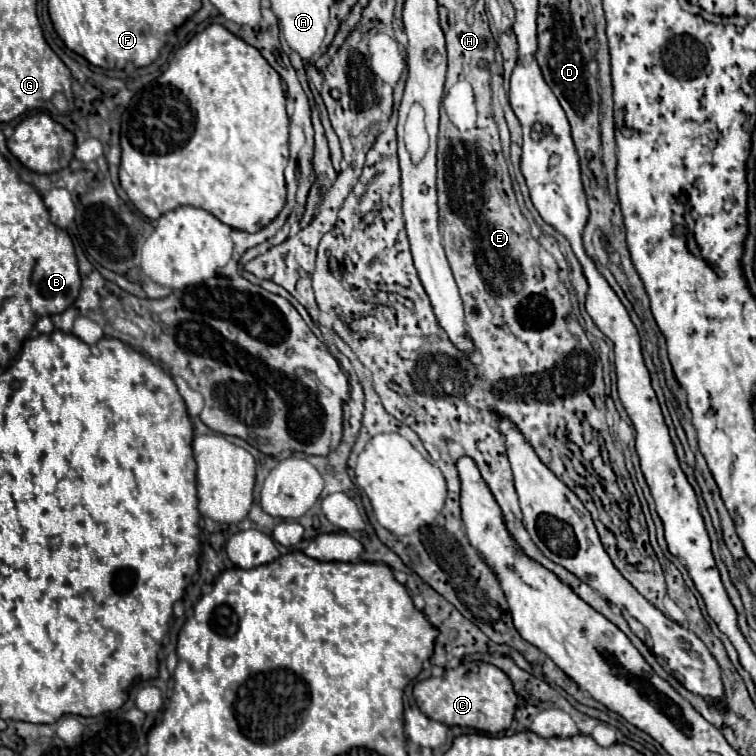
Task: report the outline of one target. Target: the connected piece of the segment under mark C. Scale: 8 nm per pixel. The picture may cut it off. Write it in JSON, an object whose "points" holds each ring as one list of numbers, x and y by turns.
{"points":[[479,662,477,672,471,670,471,666,457,666,453,670,445,670,443,676,439,678,427,678,413,688,415,702,419,710,447,726,461,726,461,728,475,728,479,732,487,734,499,734,505,732,515,714,517,706,517,696,513,690,513,684,509,682,509,676,495,668,493,664]]}

